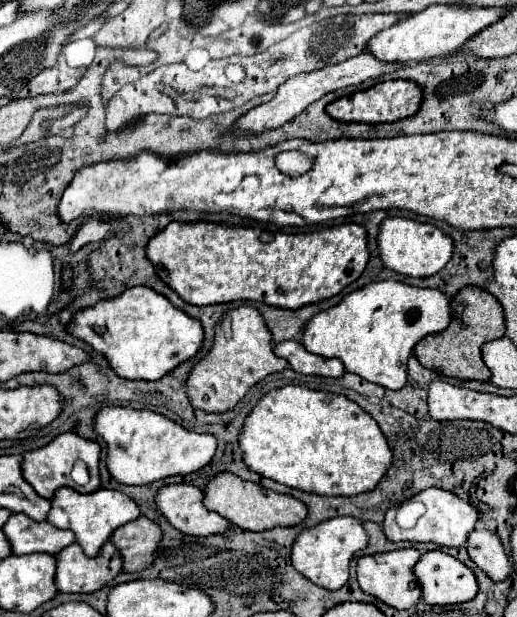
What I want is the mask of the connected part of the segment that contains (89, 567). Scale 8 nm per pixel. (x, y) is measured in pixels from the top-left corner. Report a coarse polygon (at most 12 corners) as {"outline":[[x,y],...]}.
{"outline":[[72,543],[54,555],[56,589],[92,593],[122,571],[104,543],[86,557]]}

